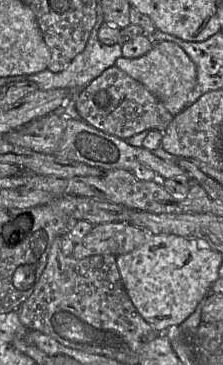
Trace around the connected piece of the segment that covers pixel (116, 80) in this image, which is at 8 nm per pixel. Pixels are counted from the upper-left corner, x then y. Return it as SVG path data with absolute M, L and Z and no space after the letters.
M116 65L107 68L75 95L75 107L82 120L106 134L124 140L145 130L163 132L174 118L143 84L121 71Z

